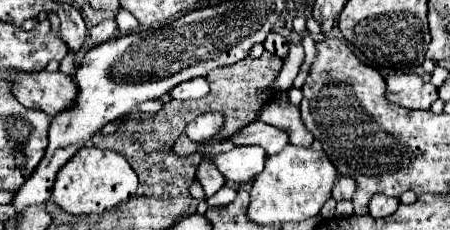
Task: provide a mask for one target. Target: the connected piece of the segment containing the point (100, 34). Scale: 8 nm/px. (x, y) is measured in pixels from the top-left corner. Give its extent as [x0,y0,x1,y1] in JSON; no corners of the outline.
[89,19,117,45]

